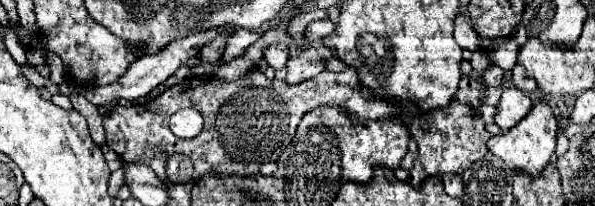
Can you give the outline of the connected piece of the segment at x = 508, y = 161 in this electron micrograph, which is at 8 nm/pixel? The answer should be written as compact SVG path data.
M538 102L538 104L534 104L532 112L528 112L528 116L524 120L520 120L520 124L516 124L516 128L508 130L502 136L492 136L486 146L488 146L488 152L494 154L496 158L504 160L504 164L510 170L524 172L532 178L538 178L554 154L556 134L558 134L558 126L556 126L556 118L554 118L550 106L546 106L544 102Z

